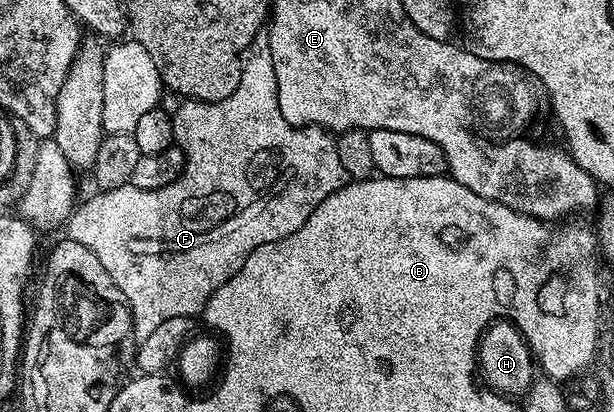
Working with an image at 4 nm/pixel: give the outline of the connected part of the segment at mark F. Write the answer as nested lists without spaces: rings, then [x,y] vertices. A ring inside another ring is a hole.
[[[262,33],[253,39],[253,46],[241,69],[241,80],[235,93],[231,93],[231,97],[214,103],[205,103],[202,99],[185,99],[182,104],[178,111],[172,112],[173,141],[185,155],[185,168],[178,179],[163,189],[139,189],[126,185],[110,191],[101,191],[96,193],[97,195],[91,196],[85,204],[82,202],[67,220],[68,238],[79,241],[79,245],[87,245],[87,249],[91,249],[91,253],[95,253],[95,257],[99,257],[103,269],[107,269],[107,273],[111,273],[111,281],[115,281],[115,285],[119,285],[133,314],[133,338],[137,341],[148,337],[155,329],[155,325],[163,325],[163,321],[168,321],[171,317],[193,317],[196,316],[196,311],[197,314],[204,312],[205,302],[209,300],[211,293],[215,293],[215,289],[219,289],[219,285],[223,285],[228,279],[235,277],[235,273],[239,273],[239,269],[243,269],[243,261],[247,261],[247,257],[251,257],[251,253],[255,249],[259,249],[259,245],[267,245],[267,241],[279,241],[283,237],[295,233],[295,229],[299,229],[303,225],[303,221],[307,221],[307,217],[311,217],[311,213],[315,213],[315,209],[324,199],[331,197],[331,193],[340,189],[340,185],[333,181],[327,181],[327,185],[311,181],[307,187],[281,187],[281,167],[273,165],[273,143],[271,143],[271,119],[277,117],[281,110],[277,104],[275,65],[271,59],[268,34]],[[144,267],[145,279],[137,279]]]

